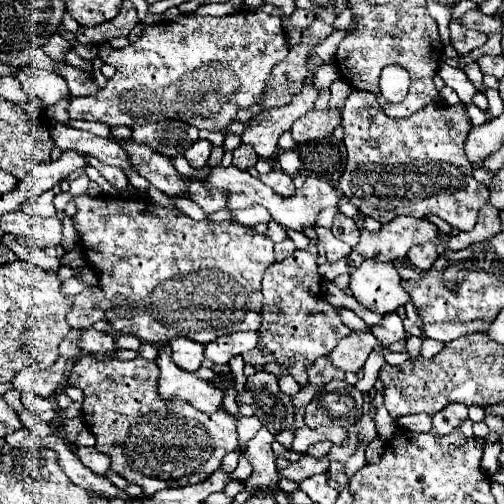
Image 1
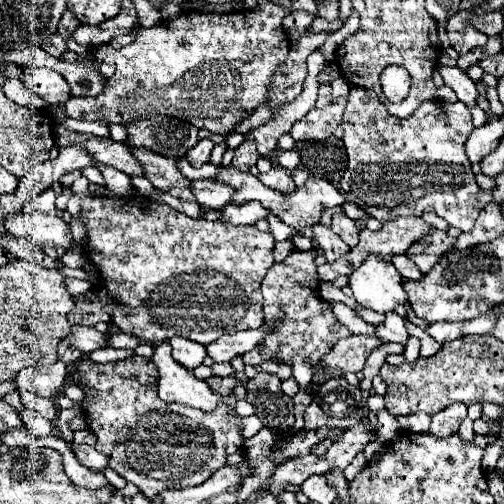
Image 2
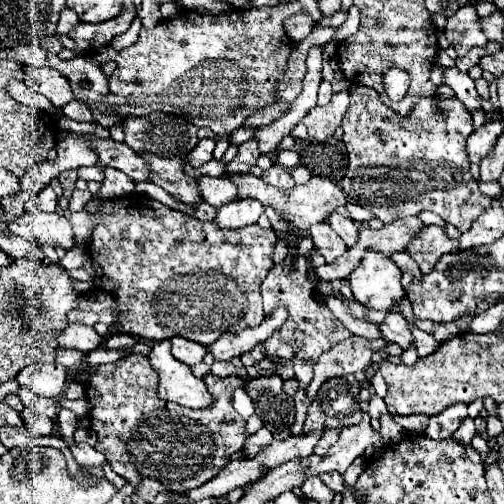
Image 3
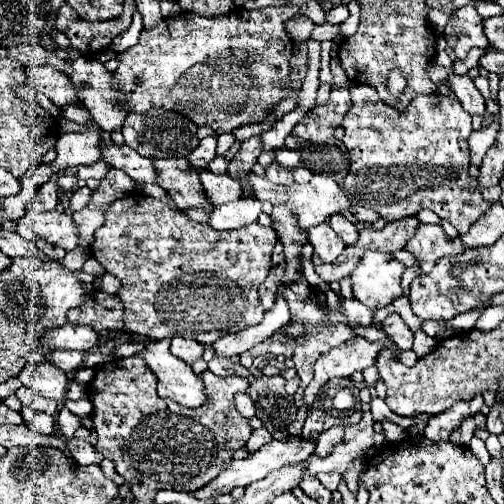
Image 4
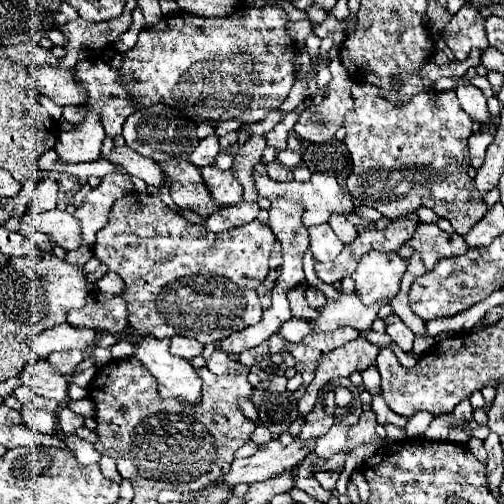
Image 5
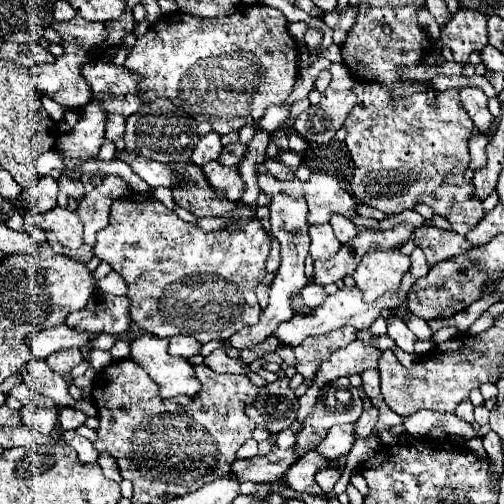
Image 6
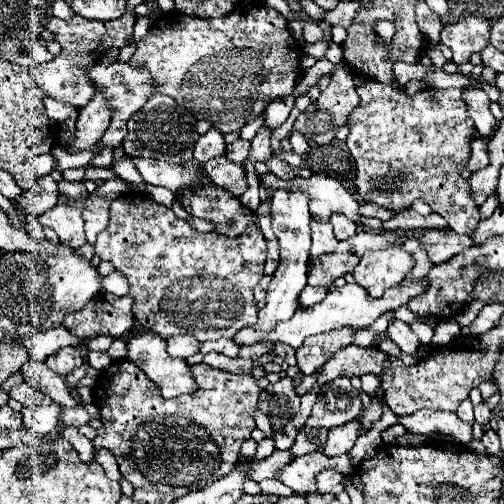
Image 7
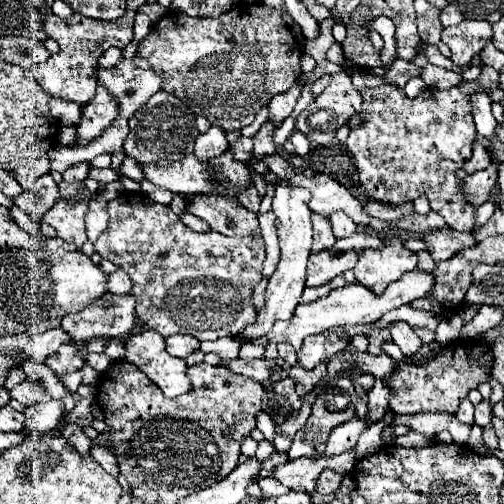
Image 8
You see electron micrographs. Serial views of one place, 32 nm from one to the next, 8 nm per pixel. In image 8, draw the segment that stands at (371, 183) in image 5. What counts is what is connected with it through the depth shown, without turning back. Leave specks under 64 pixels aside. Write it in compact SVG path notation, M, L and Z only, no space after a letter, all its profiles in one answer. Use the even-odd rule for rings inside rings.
M482 66L480 76L472 82L448 90L426 88L416 98L408 98L402 88L392 84L358 90L364 104L354 116L362 118L362 122L350 128L346 146L356 160L358 184L364 196L368 200L400 206L424 194L430 208L438 212L452 230L472 232L476 226L476 206L464 200L462 178L458 178L456 172L468 162L472 142L476 140L468 96L474 90L490 88L498 88L498 72Z

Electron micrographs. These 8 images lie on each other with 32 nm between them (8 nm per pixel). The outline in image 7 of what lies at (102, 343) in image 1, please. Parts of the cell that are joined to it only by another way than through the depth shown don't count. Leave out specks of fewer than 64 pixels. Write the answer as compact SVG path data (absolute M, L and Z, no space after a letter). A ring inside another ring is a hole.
M56 326L56 328L50 328L46 332L24 336L20 342L30 350L32 358L46 360L50 354L58 352L60 348L64 348L64 346L80 346L84 340L74 336L64 326Z

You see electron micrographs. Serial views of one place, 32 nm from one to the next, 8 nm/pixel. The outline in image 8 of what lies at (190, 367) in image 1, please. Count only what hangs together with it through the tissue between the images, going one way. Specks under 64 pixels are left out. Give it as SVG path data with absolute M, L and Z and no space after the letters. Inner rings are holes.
M172 334L166 338L166 350L170 352L170 356L176 356L176 358L188 358L198 348L200 348L200 342L194 336Z

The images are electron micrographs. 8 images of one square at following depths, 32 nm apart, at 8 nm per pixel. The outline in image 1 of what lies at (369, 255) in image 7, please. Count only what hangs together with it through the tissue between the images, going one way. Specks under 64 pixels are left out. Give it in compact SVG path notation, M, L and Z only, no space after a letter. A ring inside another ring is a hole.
M366 260L352 272L350 290L354 298L376 314L396 312L410 300L410 294L400 286L400 274L392 264Z

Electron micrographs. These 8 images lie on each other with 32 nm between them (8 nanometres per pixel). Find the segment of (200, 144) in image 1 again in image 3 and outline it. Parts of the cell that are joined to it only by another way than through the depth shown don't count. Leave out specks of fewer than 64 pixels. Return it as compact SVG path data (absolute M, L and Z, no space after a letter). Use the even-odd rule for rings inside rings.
M204 138L204 140L200 140L200 142L196 144L196 148L188 152L188 156L186 156L188 164L192 164L194 168L200 168L202 164L210 162L210 160L212 160L214 146L216 146L216 142L214 142L212 138Z

